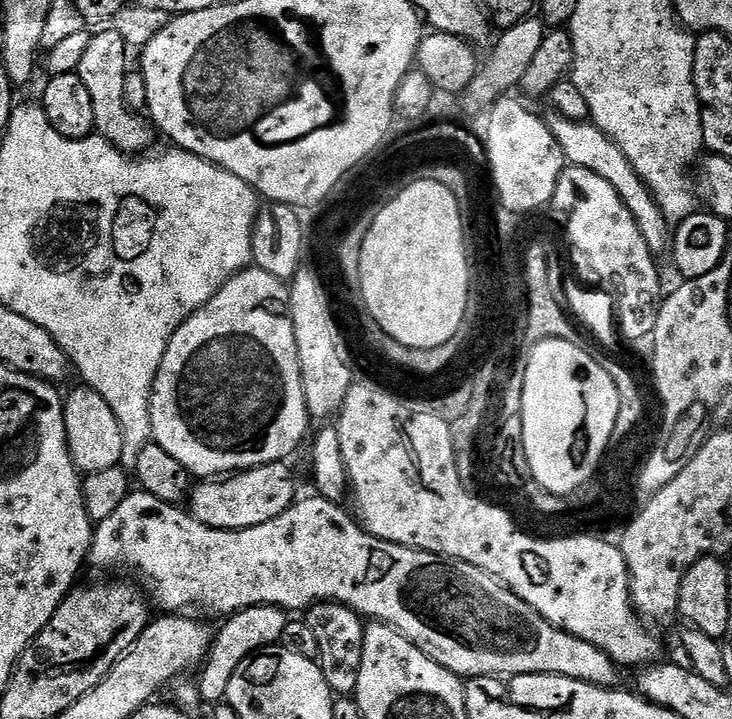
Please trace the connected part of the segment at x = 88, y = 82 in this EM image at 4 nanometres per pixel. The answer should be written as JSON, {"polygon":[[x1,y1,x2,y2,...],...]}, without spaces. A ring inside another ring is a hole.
{"polygon":[[114,30,97,31,92,36,90,46,86,46,86,54,82,54,78,74,90,93,90,102,94,102,95,131,122,153,144,154,151,149,148,147,152,144,154,128,143,115,129,109,126,98,123,97,123,87,130,71,128,55,130,49,125,44,122,34]]}

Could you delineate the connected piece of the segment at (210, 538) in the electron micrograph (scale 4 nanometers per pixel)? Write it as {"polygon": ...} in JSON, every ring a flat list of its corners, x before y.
{"polygon":[[132,490,129,491,128,497,122,502,122,506,118,506,118,510,114,510,114,514,110,514,110,518,101,520,95,525,92,534,90,564,93,564,100,572,112,572,108,574,120,574,123,568,129,568,137,576,135,579,145,589,152,588,152,596,156,599,157,606,161,608,160,612,164,614,195,614,200,618,209,618,208,616,227,618,233,616,236,612,241,612,254,606,262,606,263,604,283,608,289,614,300,614,321,601,332,601,352,608,361,618,367,618,372,622,389,624,391,628,397,628,407,640,414,642,414,646,418,646,418,650,422,650,431,660,446,666,446,670,450,670,461,678,475,678,477,676,495,676,497,678,565,676,566,678,574,678,587,684,593,684,599,688,612,690,617,687,616,672,618,672,618,665,605,652,598,650,590,642,579,640,577,636,572,636,569,632,563,632,561,628,554,627,549,620,542,618,542,614,538,614,538,610,534,610,529,604,522,602,522,598,518,598,518,594,510,591,502,581,490,574,486,574,486,570,482,570,478,566,470,566,470,562,450,560,442,556,436,556,433,552,424,552,420,548,407,548,401,544,391,544,385,540,374,538,369,532,365,532,359,523,353,519,349,509,347,512,347,507,331,504,328,500,324,500,317,495,313,495,311,499,297,499,292,507,287,508,282,514,278,514,278,518,274,518,262,526,231,532,230,530,218,530,217,528,206,526,202,522,195,520,191,511,185,510,176,504,167,504,164,501,160,501,154,494,143,490]]}

